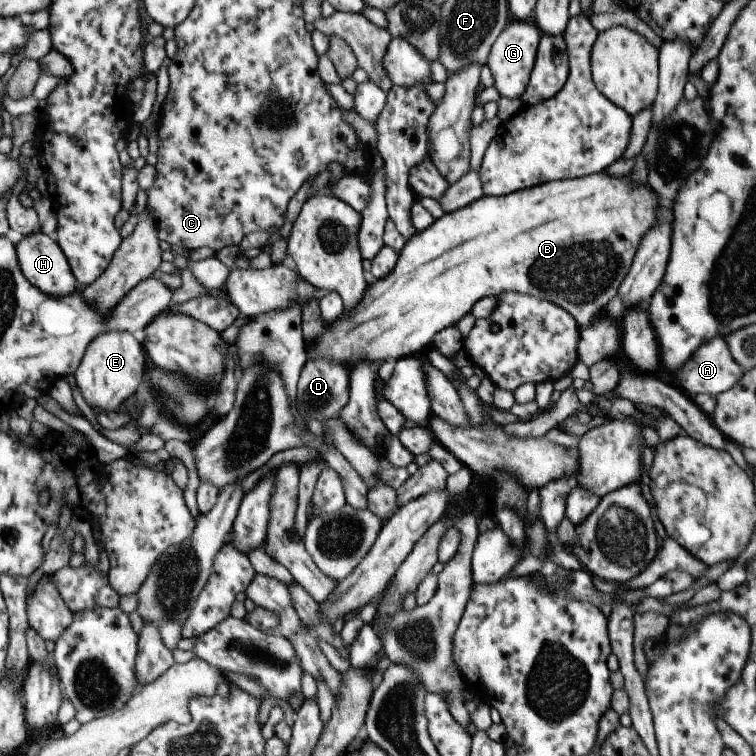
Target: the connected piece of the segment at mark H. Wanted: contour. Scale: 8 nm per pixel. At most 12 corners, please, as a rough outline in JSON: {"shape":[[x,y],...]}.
{"shape":[[39,229],[14,244],[21,274],[60,297],[77,282],[59,245]]}

